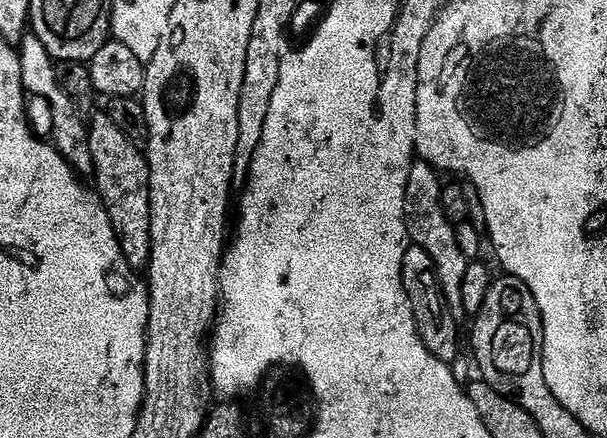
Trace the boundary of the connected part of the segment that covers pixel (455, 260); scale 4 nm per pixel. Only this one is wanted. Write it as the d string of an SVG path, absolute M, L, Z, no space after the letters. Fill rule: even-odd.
M413 163L410 178L406 178L406 226L409 241L415 247L426 250L426 254L430 254L440 279L440 291L447 298L449 308L453 313L460 314L464 312L462 282L466 278L470 261L466 254L462 254L462 246L458 246L455 227L442 210L441 187L442 176L437 169L431 164Z

